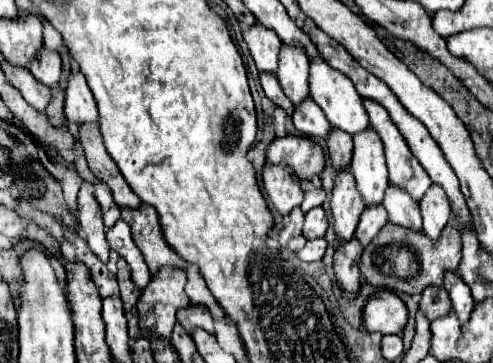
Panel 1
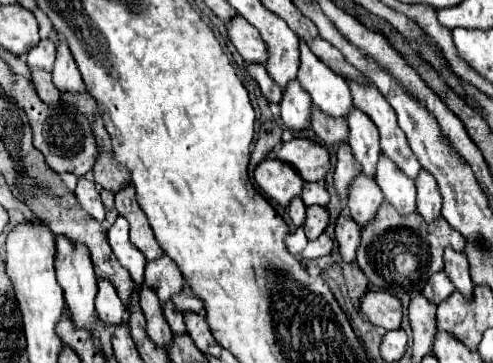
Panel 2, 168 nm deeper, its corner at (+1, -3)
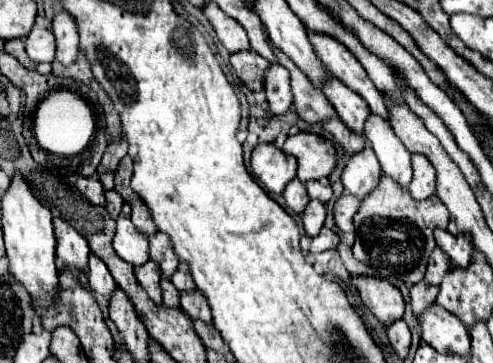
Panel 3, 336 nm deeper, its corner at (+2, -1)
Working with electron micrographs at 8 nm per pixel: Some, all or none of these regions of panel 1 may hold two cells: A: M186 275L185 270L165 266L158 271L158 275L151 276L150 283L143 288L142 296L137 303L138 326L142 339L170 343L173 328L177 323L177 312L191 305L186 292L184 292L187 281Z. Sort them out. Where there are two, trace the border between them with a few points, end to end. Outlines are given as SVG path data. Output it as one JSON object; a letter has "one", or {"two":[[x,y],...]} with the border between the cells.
{"A":"one"}

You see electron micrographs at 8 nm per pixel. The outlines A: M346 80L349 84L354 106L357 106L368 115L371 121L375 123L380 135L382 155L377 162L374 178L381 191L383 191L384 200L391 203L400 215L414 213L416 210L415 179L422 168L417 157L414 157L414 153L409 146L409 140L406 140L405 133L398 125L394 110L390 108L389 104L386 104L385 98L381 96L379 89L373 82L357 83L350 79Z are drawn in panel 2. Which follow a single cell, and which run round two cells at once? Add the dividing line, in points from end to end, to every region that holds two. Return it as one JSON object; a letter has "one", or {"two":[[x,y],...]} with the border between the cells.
{"A":{"two":[[382,154],[385,154],[414,180]]}}

